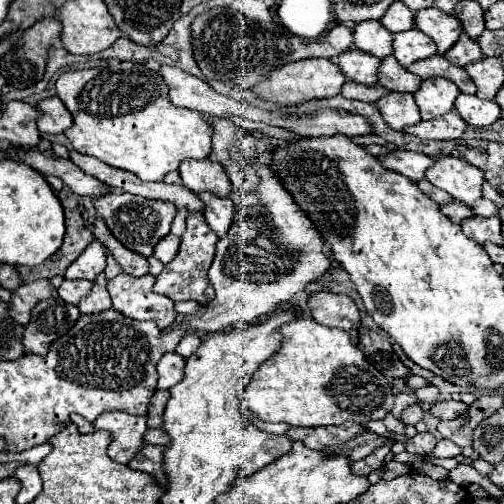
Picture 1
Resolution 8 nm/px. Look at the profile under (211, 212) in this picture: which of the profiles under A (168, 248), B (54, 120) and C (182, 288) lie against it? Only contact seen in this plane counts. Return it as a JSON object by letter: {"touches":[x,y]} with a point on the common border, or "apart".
{"A":"apart","B":"apart","C":{"touches":[209,225]}}

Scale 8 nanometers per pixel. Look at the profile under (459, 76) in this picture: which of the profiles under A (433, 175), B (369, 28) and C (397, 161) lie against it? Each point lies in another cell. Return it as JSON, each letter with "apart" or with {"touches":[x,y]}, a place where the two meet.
{"A":"apart","B":"apart","C":"apart"}

